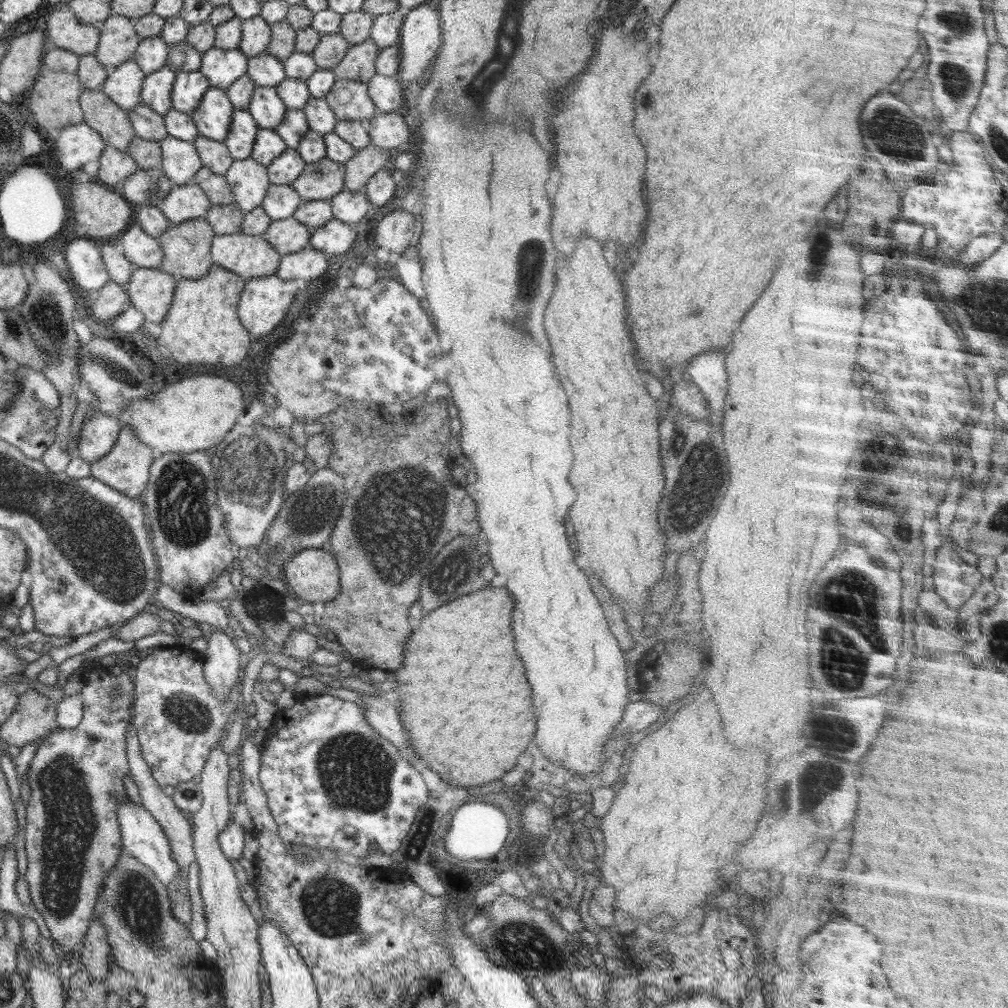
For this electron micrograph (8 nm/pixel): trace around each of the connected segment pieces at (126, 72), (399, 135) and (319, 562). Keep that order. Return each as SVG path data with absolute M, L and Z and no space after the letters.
M133 60L123 62L110 70L101 90L122 110L128 111L141 102L141 86L145 74Z
M377 112L368 122L365 122L366 130L371 143L386 150L395 150L401 144L408 143L410 130L408 128L408 116L404 113Z
M308 545L281 564L287 584L301 598L322 607L340 592L339 568L331 552Z

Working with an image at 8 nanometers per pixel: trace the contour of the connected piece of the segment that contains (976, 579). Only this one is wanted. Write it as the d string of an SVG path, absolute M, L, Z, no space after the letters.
M942 546L932 556L935 589L959 612L982 584L984 575L976 566L966 562L959 552Z

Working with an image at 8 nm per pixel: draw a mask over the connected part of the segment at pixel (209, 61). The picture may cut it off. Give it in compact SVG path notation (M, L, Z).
M212 47L201 56L199 71L206 76L210 87L228 88L237 78L247 74L248 56L242 54L237 48L224 50Z

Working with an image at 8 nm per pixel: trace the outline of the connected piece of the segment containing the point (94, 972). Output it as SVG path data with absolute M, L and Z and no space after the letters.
M94 916L83 938L83 947L80 953L84 970L96 980L105 980L109 975L111 948L107 936L103 920Z

